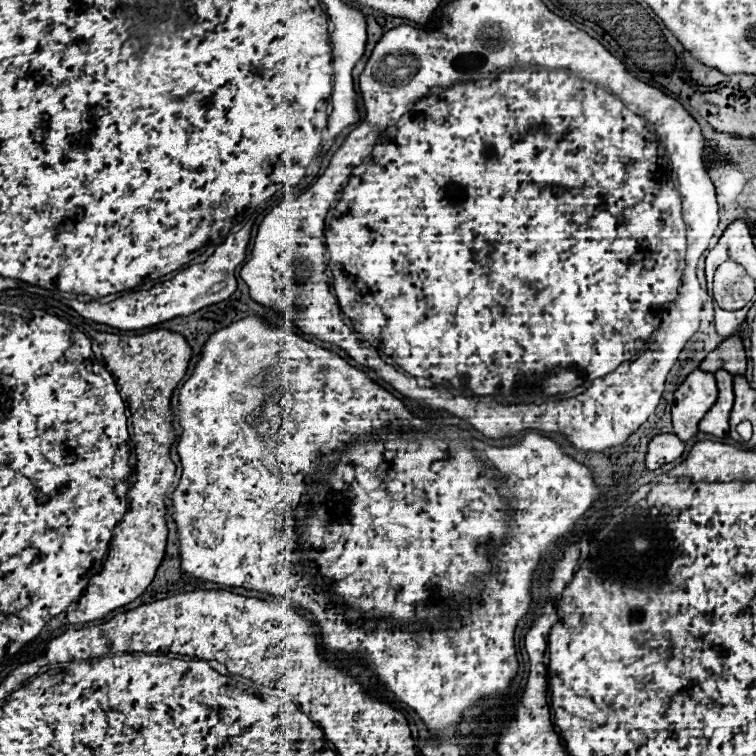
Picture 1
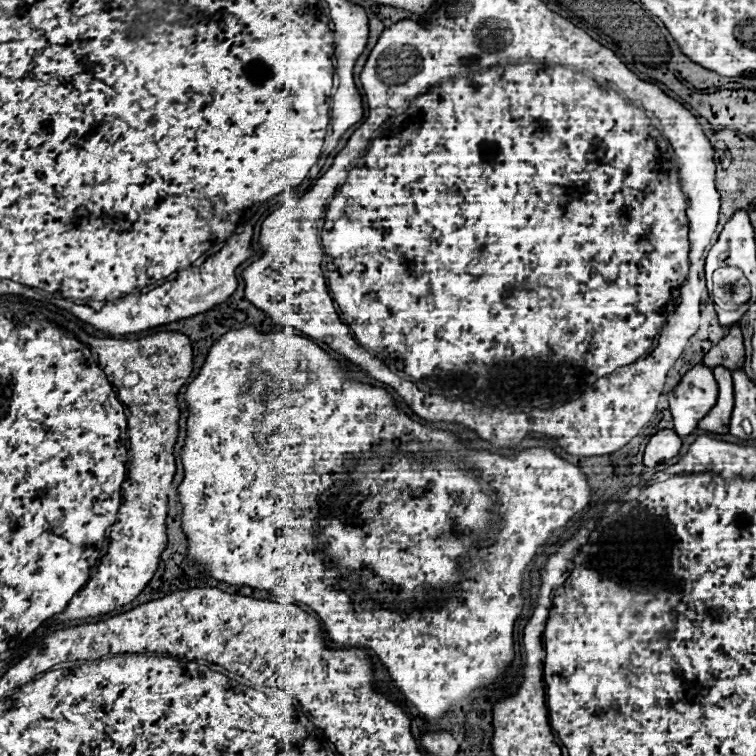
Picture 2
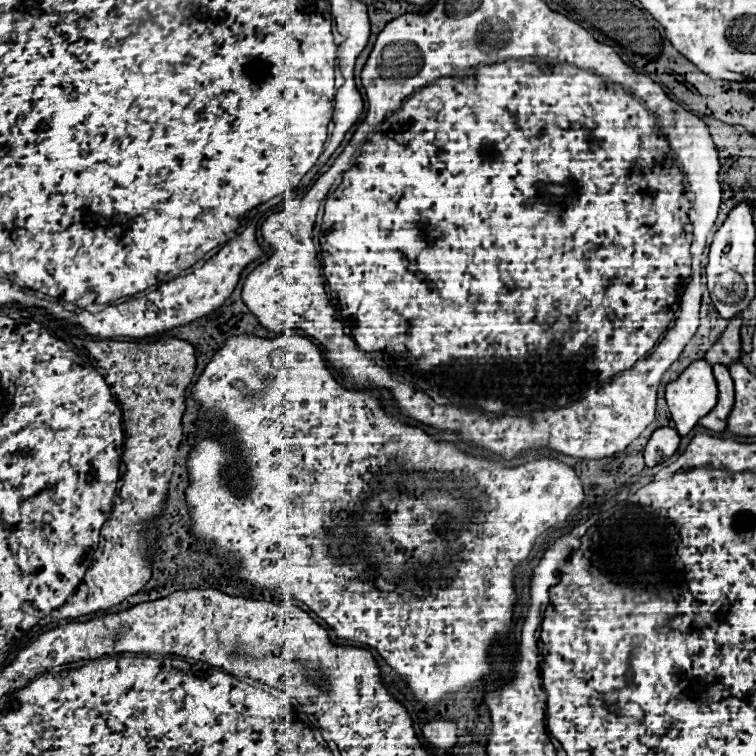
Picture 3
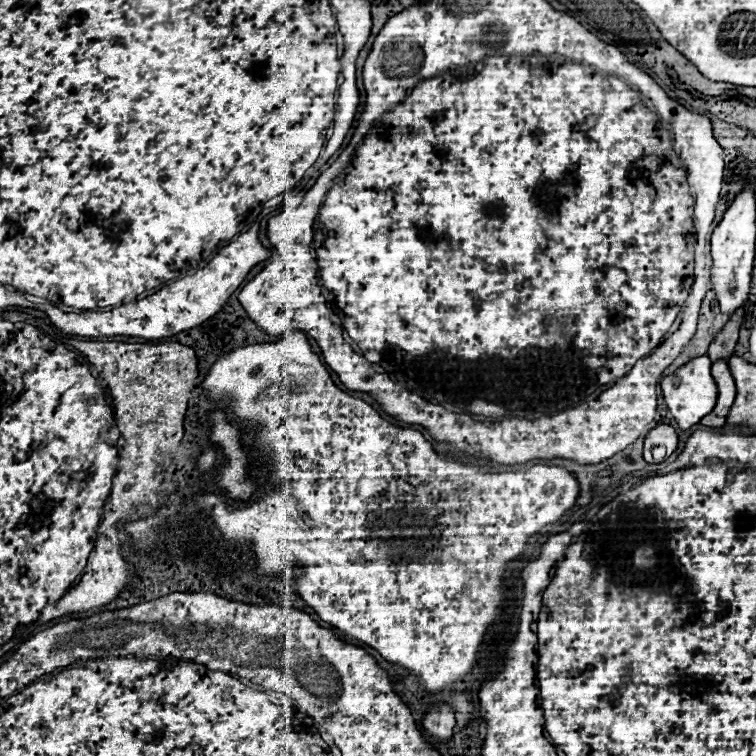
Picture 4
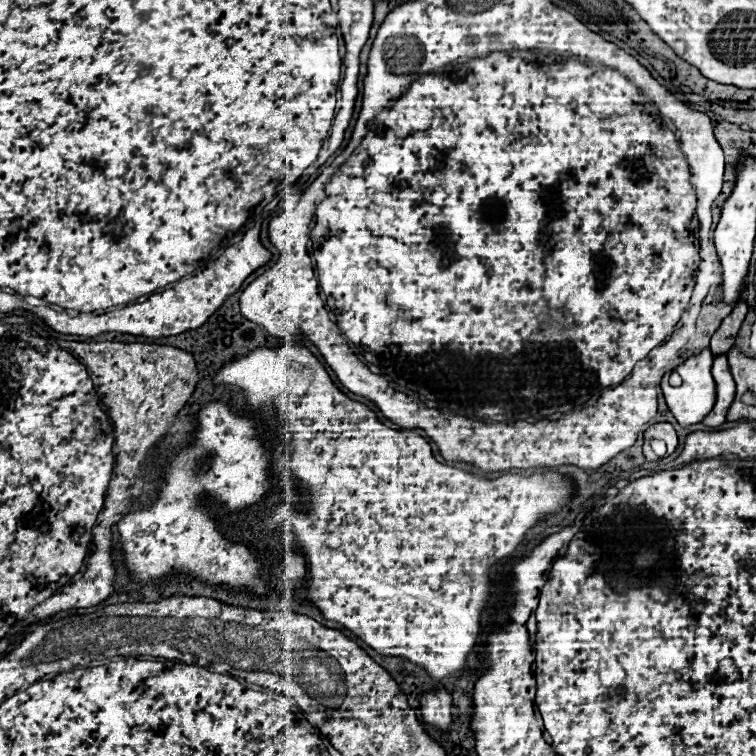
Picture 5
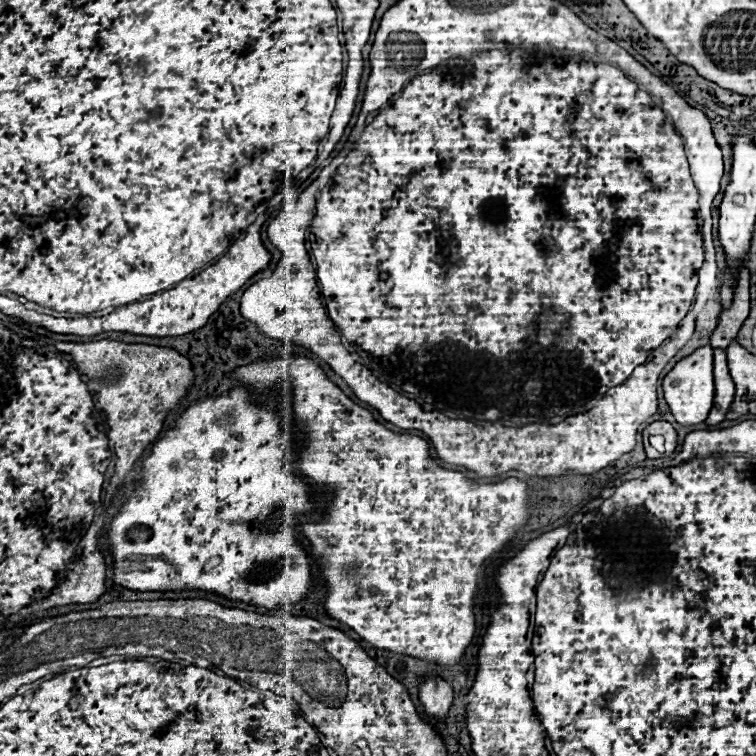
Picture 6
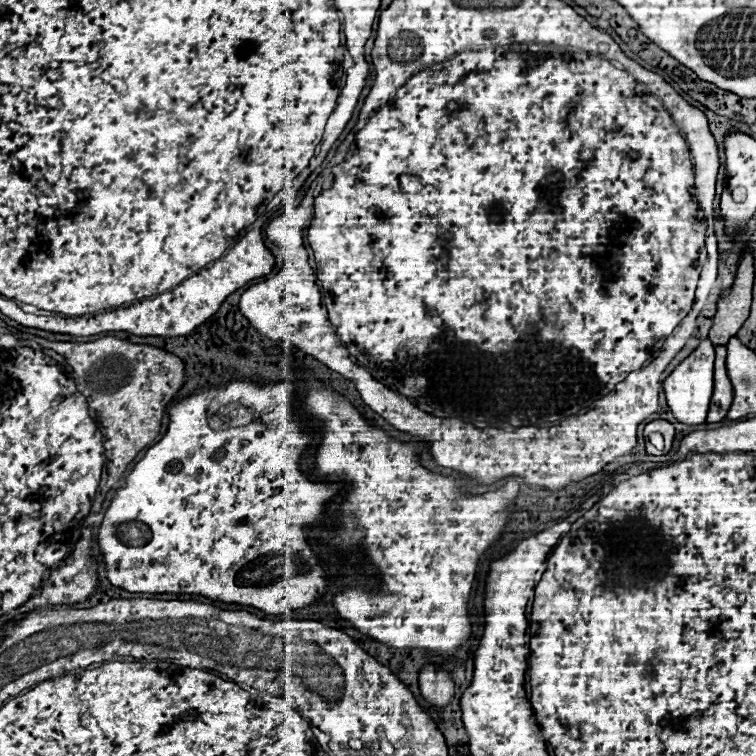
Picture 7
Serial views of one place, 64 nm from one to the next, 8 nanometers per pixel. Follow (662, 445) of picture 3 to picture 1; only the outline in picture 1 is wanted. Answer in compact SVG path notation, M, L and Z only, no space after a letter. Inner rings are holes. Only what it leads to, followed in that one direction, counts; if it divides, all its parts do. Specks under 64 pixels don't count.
M658 434L648 444L646 466L648 466L648 470L656 470L662 464L680 458L682 452L684 452L684 442L680 442L678 436L674 436L674 434Z

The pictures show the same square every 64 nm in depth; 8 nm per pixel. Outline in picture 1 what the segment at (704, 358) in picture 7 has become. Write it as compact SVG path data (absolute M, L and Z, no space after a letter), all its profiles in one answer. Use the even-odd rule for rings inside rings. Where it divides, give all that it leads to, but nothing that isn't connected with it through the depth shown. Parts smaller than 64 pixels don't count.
M696 368L686 376L680 388L674 392L672 422L674 434L686 442L698 432L698 422L716 402L716 380L712 372L702 372Z

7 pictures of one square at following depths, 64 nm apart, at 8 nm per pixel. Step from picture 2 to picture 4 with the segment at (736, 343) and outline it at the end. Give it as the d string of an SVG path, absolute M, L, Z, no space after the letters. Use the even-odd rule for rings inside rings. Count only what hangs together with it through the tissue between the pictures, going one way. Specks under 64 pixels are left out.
M738 308L730 316L730 320L726 322L726 326L714 336L714 340L710 344L710 350L708 350L708 356L712 360L730 358L734 354L734 346L736 346L736 340L738 340L738 330L740 330L742 320L744 320L744 310Z

